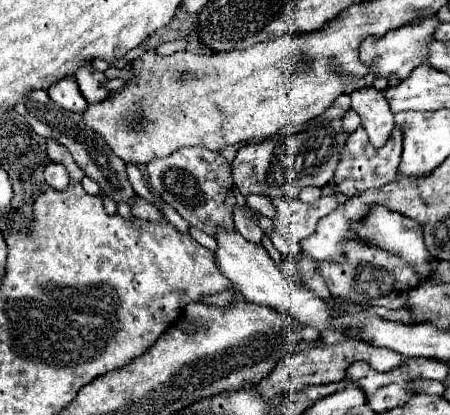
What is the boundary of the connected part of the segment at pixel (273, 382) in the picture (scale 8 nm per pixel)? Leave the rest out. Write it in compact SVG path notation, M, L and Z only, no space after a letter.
M345 340L345 342L339 342L339 344L317 344L317 346L311 346L303 352L295 352L291 356L285 356L277 368L259 382L257 390L259 394L263 394L265 398L273 398L275 394L293 394L297 390L303 390L305 386L311 386L311 384L327 384L327 382L341 382L345 376L347 376L347 370L353 362L367 362L373 370L377 372L391 372L395 368L399 368L403 364L403 356L389 350L389 348L377 348L377 346L371 346L371 344L365 344L361 340Z

